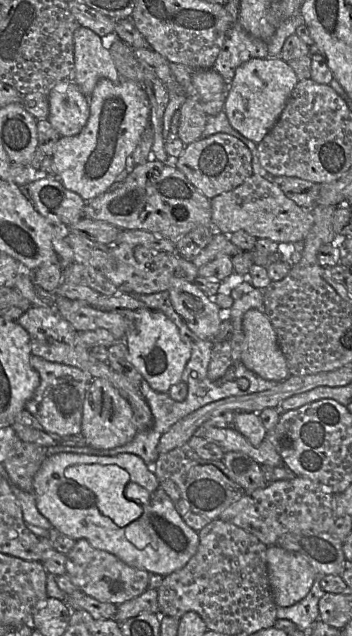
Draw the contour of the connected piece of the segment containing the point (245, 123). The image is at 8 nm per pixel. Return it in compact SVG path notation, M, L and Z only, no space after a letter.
M281 57L254 58L243 63L235 71L224 103L230 125L258 144L279 119L298 81L294 70Z

